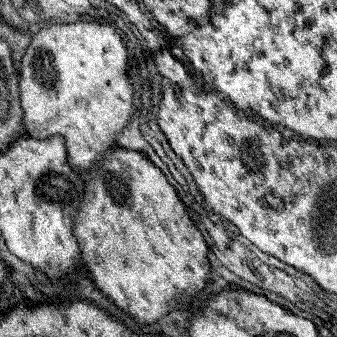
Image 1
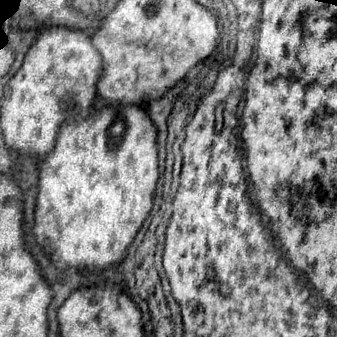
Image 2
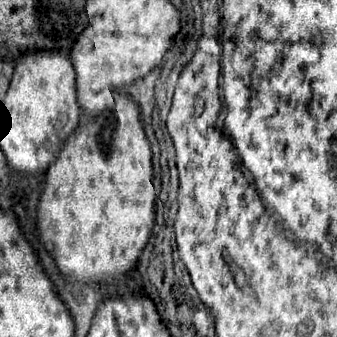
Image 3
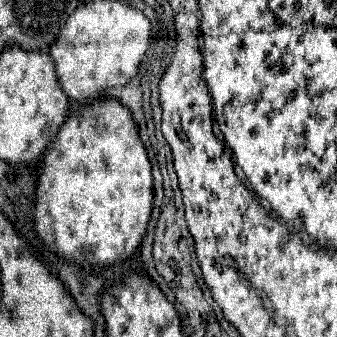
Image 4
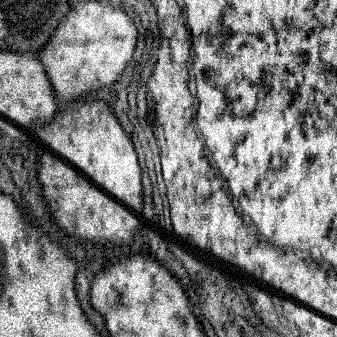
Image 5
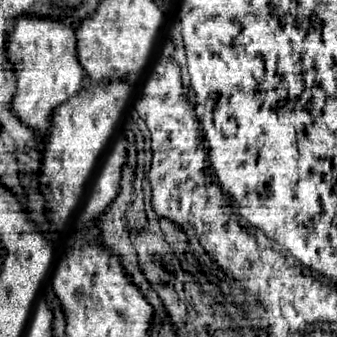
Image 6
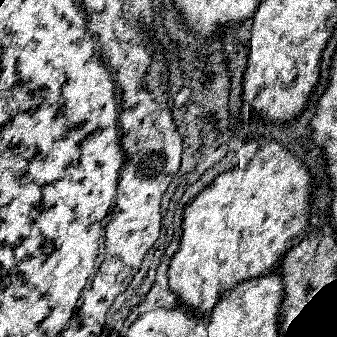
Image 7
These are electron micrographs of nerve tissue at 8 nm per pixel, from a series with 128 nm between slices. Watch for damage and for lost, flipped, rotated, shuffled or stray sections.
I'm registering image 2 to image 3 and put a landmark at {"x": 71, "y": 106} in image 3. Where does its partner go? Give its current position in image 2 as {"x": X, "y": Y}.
{"x": 83, "y": 80}

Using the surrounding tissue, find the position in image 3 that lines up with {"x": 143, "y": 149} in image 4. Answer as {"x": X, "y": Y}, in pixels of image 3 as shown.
{"x": 143, "y": 137}

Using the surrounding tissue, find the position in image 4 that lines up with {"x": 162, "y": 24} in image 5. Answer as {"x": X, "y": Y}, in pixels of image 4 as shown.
{"x": 166, "y": 17}

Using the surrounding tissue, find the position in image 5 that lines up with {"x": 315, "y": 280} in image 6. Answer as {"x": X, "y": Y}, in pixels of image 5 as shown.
{"x": 331, "y": 277}

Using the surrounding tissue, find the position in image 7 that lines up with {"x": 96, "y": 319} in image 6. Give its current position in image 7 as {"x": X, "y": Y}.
{"x": 291, "y": 45}

